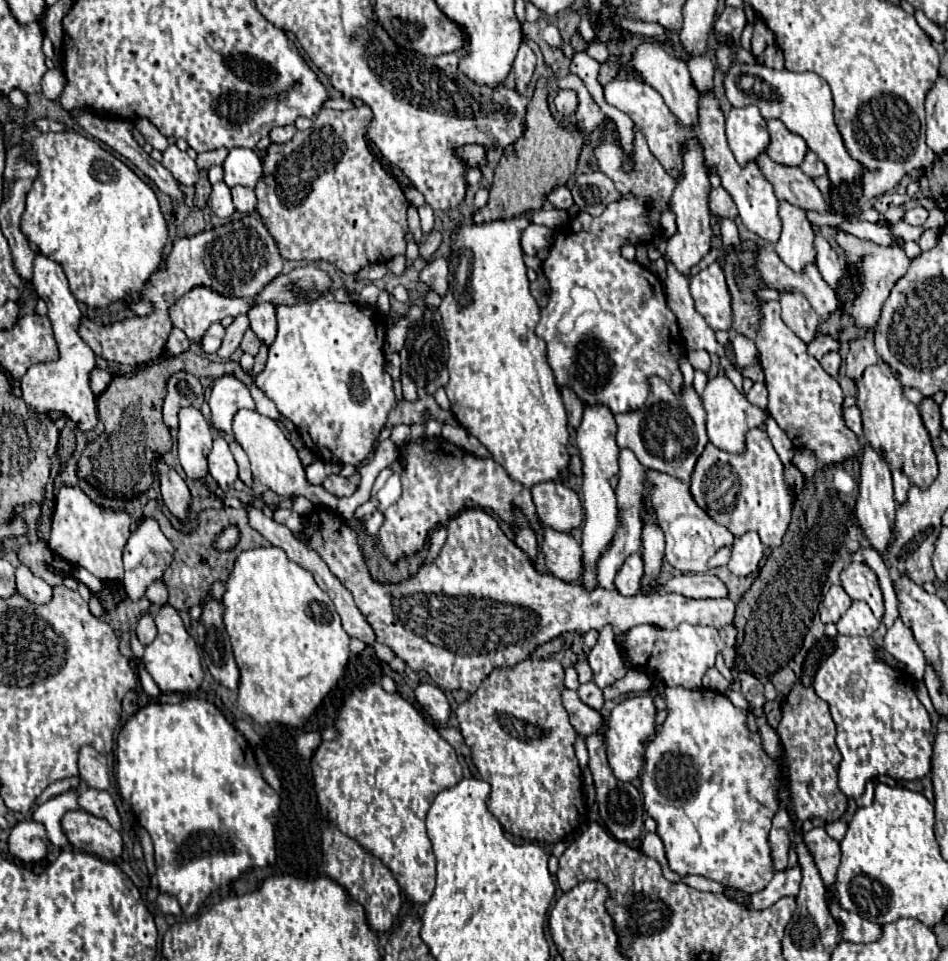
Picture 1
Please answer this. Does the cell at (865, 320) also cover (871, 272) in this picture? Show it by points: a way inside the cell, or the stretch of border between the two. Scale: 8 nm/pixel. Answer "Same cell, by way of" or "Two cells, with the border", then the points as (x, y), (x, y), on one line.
Same cell, by way of (870, 296)

